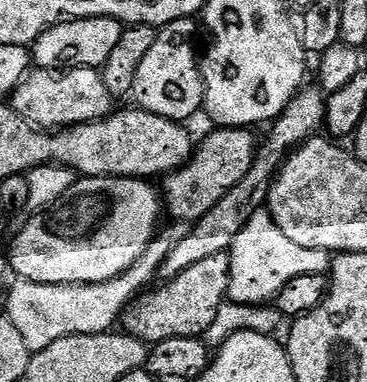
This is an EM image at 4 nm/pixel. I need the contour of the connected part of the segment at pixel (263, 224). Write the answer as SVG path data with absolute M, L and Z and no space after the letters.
M266 209L249 217L249 225L237 233L237 241L233 241L229 254L231 276L227 299L243 307L255 307L258 303L270 304L281 293L281 289L293 281L293 277L301 277L305 273L327 275L332 261L332 256L326 251L305 249L305 245L289 241L289 237L277 229L277 221L273 221L271 212Z

